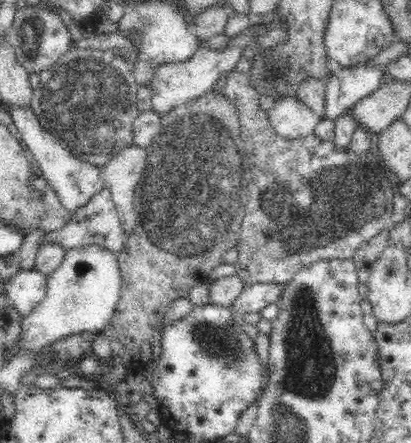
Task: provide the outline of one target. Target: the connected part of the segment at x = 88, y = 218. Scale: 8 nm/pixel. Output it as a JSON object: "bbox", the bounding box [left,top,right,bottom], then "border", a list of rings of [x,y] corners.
{"bbox":[43,188,129,256],"border":[[[104,188],[94,194],[86,205],[72,213],[70,221],[61,230],[47,232],[43,243],[53,241],[58,245],[63,245],[68,250],[81,250],[88,246],[102,246],[116,256],[126,247],[128,240],[129,234],[123,230],[111,193]]]}

